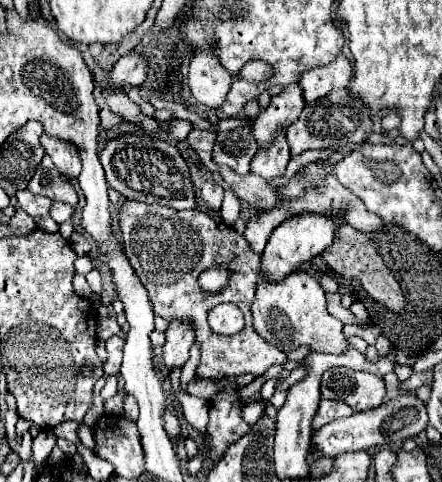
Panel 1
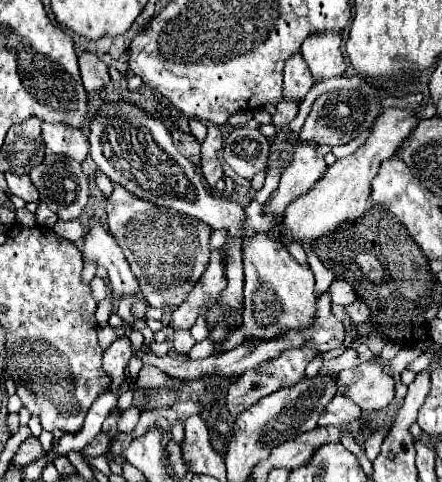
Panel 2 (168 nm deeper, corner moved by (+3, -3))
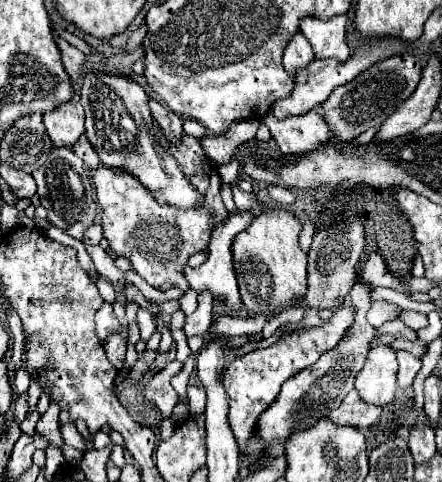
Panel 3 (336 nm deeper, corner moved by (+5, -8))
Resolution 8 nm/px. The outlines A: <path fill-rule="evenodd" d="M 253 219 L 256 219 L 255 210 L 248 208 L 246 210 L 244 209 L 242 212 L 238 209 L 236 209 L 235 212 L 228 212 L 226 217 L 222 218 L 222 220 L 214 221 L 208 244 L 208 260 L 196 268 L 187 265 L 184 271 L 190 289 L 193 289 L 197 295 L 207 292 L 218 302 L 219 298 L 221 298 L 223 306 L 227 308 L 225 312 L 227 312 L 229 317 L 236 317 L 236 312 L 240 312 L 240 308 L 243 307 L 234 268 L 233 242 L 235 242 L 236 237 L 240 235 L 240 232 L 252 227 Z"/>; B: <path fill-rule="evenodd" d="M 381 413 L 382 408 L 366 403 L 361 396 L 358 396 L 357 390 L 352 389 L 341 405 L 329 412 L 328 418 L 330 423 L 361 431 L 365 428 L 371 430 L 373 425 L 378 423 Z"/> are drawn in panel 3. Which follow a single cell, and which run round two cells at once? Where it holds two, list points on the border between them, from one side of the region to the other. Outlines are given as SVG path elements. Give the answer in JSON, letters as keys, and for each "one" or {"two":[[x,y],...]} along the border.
{"A":"one","B":"one"}

